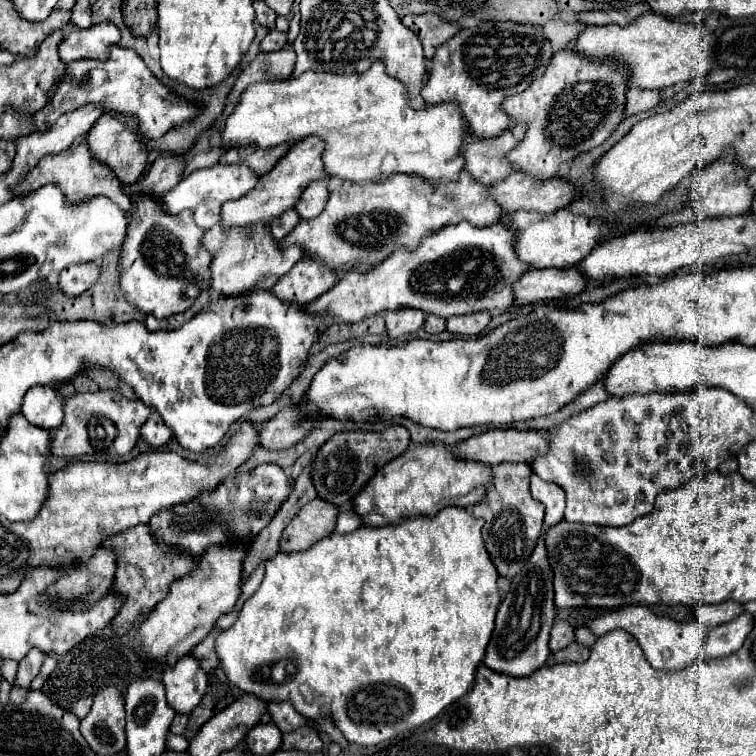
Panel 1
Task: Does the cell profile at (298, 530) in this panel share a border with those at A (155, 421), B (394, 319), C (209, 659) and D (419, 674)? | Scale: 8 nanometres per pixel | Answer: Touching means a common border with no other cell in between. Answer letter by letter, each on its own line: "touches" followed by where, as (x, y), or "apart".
A: apart
B: apart
C: apart
D: touches (308, 547)

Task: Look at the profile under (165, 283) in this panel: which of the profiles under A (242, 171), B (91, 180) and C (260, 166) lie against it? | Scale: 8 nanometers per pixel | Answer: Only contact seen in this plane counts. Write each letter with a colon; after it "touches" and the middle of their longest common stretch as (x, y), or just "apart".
A: touches (179, 212)
B: touches (131, 205)
C: apart

